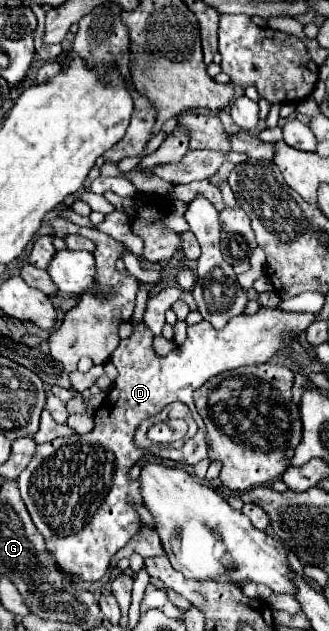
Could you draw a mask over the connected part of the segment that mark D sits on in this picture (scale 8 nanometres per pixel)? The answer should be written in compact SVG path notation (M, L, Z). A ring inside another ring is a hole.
M261 307L255 315L233 317L219 331L207 321L189 327L187 341L165 357L153 351L153 335L145 325L139 325L129 339L123 339L111 353L111 363L117 367L119 375L111 393L95 413L93 431L37 445L31 463L17 477L27 511L57 563L83 581L99 581L107 573L109 559L137 533L137 527L141 525L139 509L145 507L145 501L141 499L139 479L131 479L129 471L145 455L145 451L139 451L133 445L135 429L143 419L157 415L173 401L183 401L199 425L197 435L185 441L181 449L151 453L157 453L163 459L167 455L167 459L181 465L199 463L207 457L207 445L205 423L195 409L193 393L223 371L269 361L277 349L289 345L297 333L311 323L313 313L287 313L275 307Z

